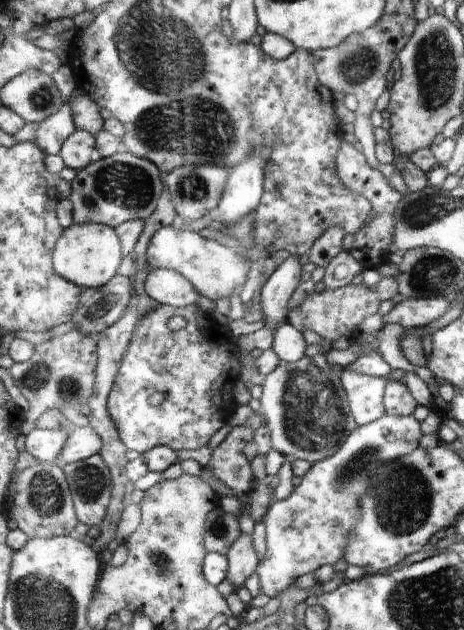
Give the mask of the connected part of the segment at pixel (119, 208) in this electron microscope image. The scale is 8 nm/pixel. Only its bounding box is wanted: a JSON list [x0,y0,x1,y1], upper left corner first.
[71,150,164,227]

